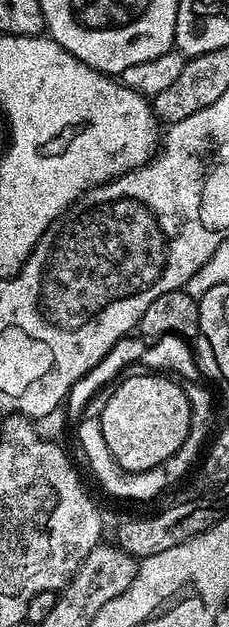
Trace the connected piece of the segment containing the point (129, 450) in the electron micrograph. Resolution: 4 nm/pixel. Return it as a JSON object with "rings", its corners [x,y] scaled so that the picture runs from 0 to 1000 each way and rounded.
{"rings":[[[633,593],[642,596],[590,596],[576,603],[555,603],[520,617],[489,620],[472,632],[472,641],[454,644],[424,665],[441,676],[441,689],[476,721],[528,740],[528,746],[616,753],[672,743],[699,743],[808,702],[834,687],[834,640],[817,636],[817,624],[777,608],[716,600],[694,593]]]}

